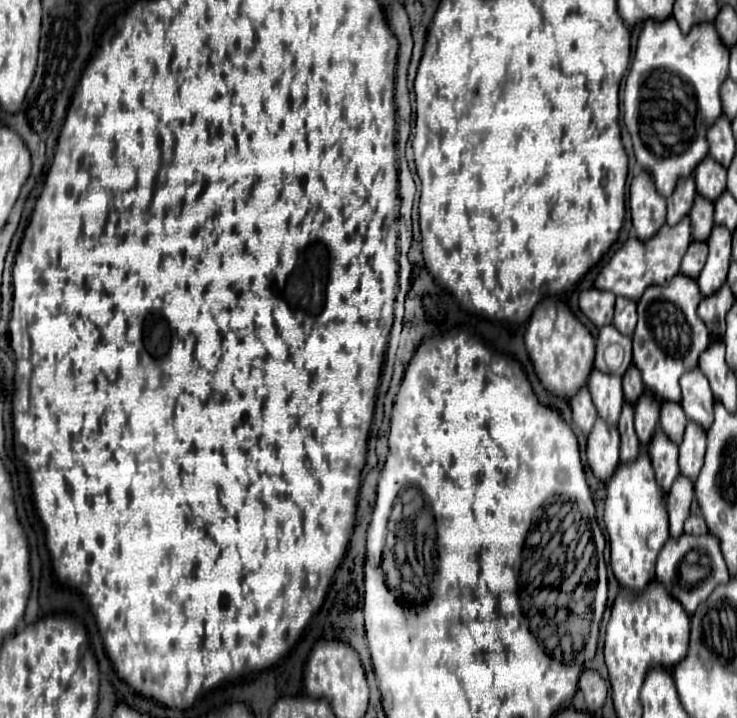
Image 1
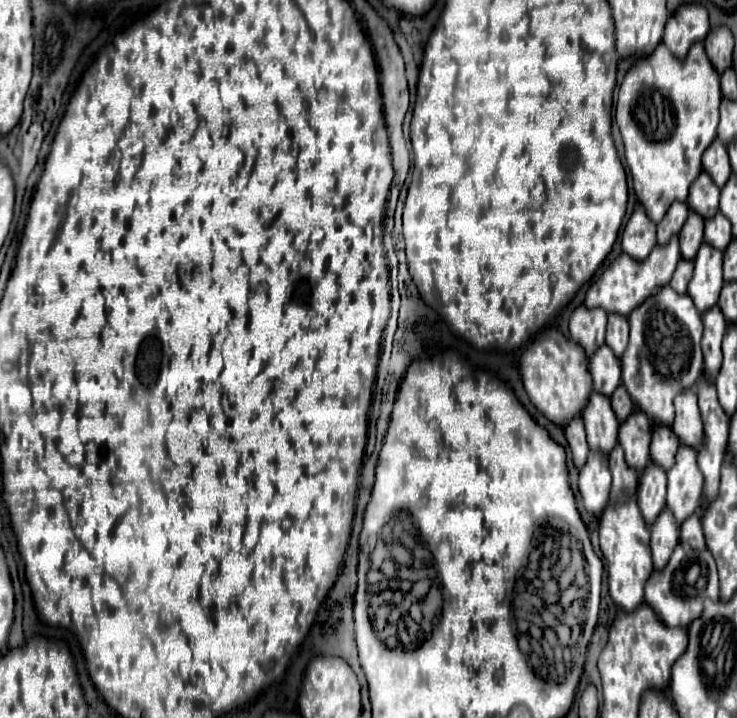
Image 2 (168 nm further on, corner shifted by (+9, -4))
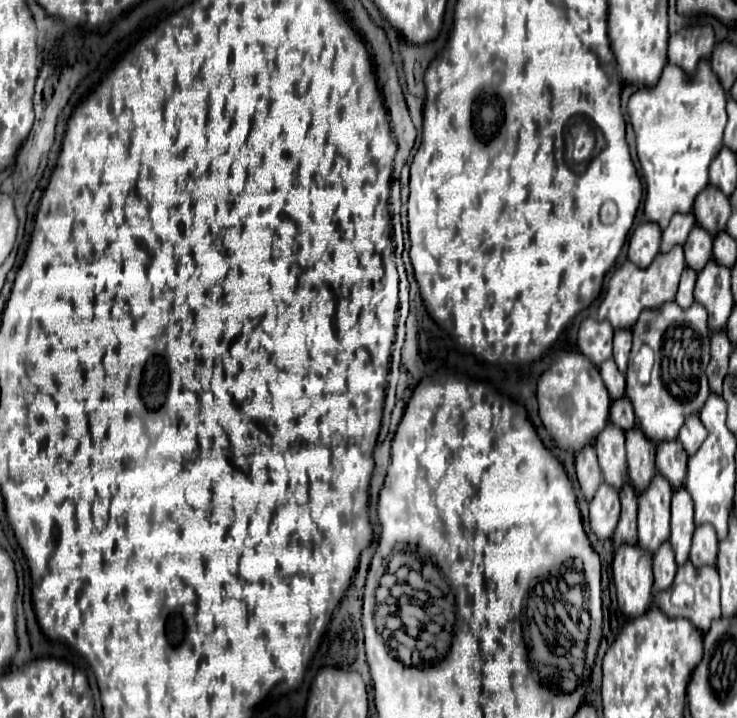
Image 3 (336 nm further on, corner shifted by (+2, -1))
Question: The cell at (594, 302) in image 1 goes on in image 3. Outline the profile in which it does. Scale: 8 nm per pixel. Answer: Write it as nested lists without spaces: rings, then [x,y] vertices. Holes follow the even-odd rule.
[[[586,318],[578,330],[578,350],[592,360],[592,364],[600,366],[604,360],[612,358],[612,336],[614,328],[608,320]]]

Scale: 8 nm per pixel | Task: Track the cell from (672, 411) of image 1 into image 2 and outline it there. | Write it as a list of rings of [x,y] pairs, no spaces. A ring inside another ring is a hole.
[[[657,427],[651,439],[651,461],[657,463],[663,471],[669,471],[675,463],[675,453],[679,449],[677,437],[669,427]]]

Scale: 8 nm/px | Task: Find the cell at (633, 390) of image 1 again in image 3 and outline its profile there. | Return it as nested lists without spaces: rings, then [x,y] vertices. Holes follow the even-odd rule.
[[[622,396],[622,398],[618,398],[618,400],[612,402],[610,420],[612,420],[612,424],[616,424],[622,430],[630,430],[630,428],[636,426],[634,408],[632,408],[632,402],[628,400],[628,396]]]

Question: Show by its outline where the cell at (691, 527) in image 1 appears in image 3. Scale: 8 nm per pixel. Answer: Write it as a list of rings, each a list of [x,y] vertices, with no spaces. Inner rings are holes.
[[[702,524],[694,532],[692,550],[690,550],[690,562],[700,568],[704,564],[714,566],[716,564],[716,552],[718,552],[718,538],[716,530],[710,524]]]

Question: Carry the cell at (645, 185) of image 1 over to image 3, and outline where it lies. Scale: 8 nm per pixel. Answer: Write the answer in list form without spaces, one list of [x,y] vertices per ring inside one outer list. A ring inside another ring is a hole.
[[[642,222],[628,240],[628,258],[636,266],[646,268],[660,252],[660,234],[662,230],[658,224]]]

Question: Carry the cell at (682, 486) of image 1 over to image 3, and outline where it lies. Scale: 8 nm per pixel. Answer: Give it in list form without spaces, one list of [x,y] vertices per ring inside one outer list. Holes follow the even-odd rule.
[[[666,540],[656,552],[654,552],[654,592],[670,588],[672,580],[676,576],[676,560],[672,556],[672,546]]]

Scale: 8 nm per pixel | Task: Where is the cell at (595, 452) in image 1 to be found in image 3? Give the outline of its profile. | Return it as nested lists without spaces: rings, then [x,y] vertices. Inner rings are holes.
[[[602,482],[596,490],[596,496],[590,500],[590,528],[600,538],[612,538],[612,532],[620,516],[620,498],[618,490]]]

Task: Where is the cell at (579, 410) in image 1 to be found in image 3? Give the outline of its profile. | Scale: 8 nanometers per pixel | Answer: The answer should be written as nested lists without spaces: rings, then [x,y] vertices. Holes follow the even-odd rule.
[[[584,448],[584,452],[576,454],[576,474],[586,500],[590,500],[602,482],[602,472],[596,460],[596,448]]]

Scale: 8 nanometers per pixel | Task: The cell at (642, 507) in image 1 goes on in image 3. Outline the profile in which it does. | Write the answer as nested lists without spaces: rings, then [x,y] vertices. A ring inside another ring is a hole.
[[[622,544],[614,552],[612,576],[622,614],[626,618],[642,616],[652,600],[652,554],[642,552],[638,544]]]

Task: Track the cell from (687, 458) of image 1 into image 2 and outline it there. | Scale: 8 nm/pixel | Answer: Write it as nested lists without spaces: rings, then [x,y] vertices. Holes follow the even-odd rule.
[[[679,447],[677,461],[667,471],[667,479],[667,509],[673,513],[679,529],[681,523],[697,511],[703,491],[703,475],[697,467],[697,453],[691,447]]]

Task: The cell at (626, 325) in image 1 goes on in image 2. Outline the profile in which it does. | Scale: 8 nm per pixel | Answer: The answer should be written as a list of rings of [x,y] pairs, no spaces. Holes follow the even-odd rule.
[[[609,315],[609,327],[607,327],[607,345],[615,353],[615,357],[621,357],[625,347],[629,343],[629,325],[623,315]]]

